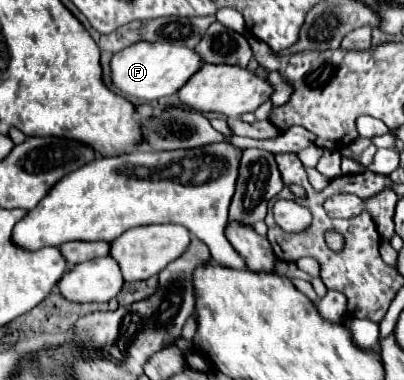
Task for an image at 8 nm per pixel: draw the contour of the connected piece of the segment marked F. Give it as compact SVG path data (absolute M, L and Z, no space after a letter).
M137 43L115 53L111 59L115 87L127 97L143 101L175 95L189 81L189 77L201 69L201 65L203 59L199 57L199 53L183 45L169 45L169 43Z

